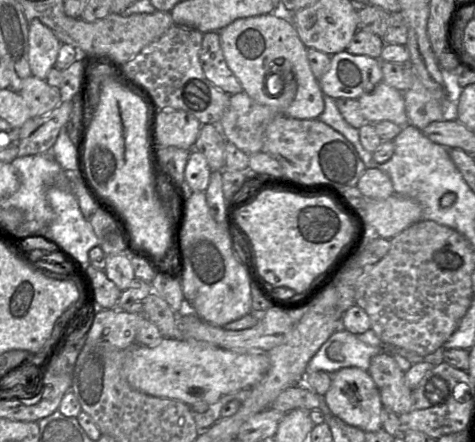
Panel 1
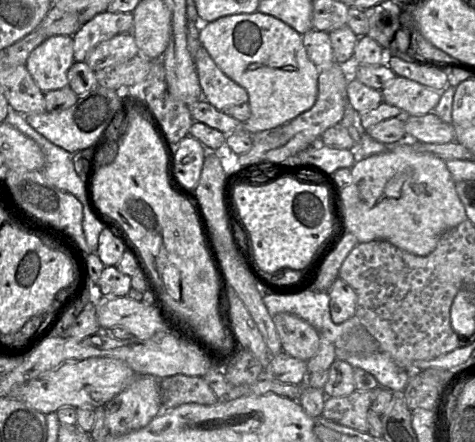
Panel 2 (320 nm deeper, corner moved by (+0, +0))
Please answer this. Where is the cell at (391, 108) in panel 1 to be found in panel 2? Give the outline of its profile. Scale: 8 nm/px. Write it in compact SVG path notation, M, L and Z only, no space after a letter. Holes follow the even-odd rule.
M396 76L381 93L383 102L398 107L408 115L432 112L441 97L439 91L402 76Z

